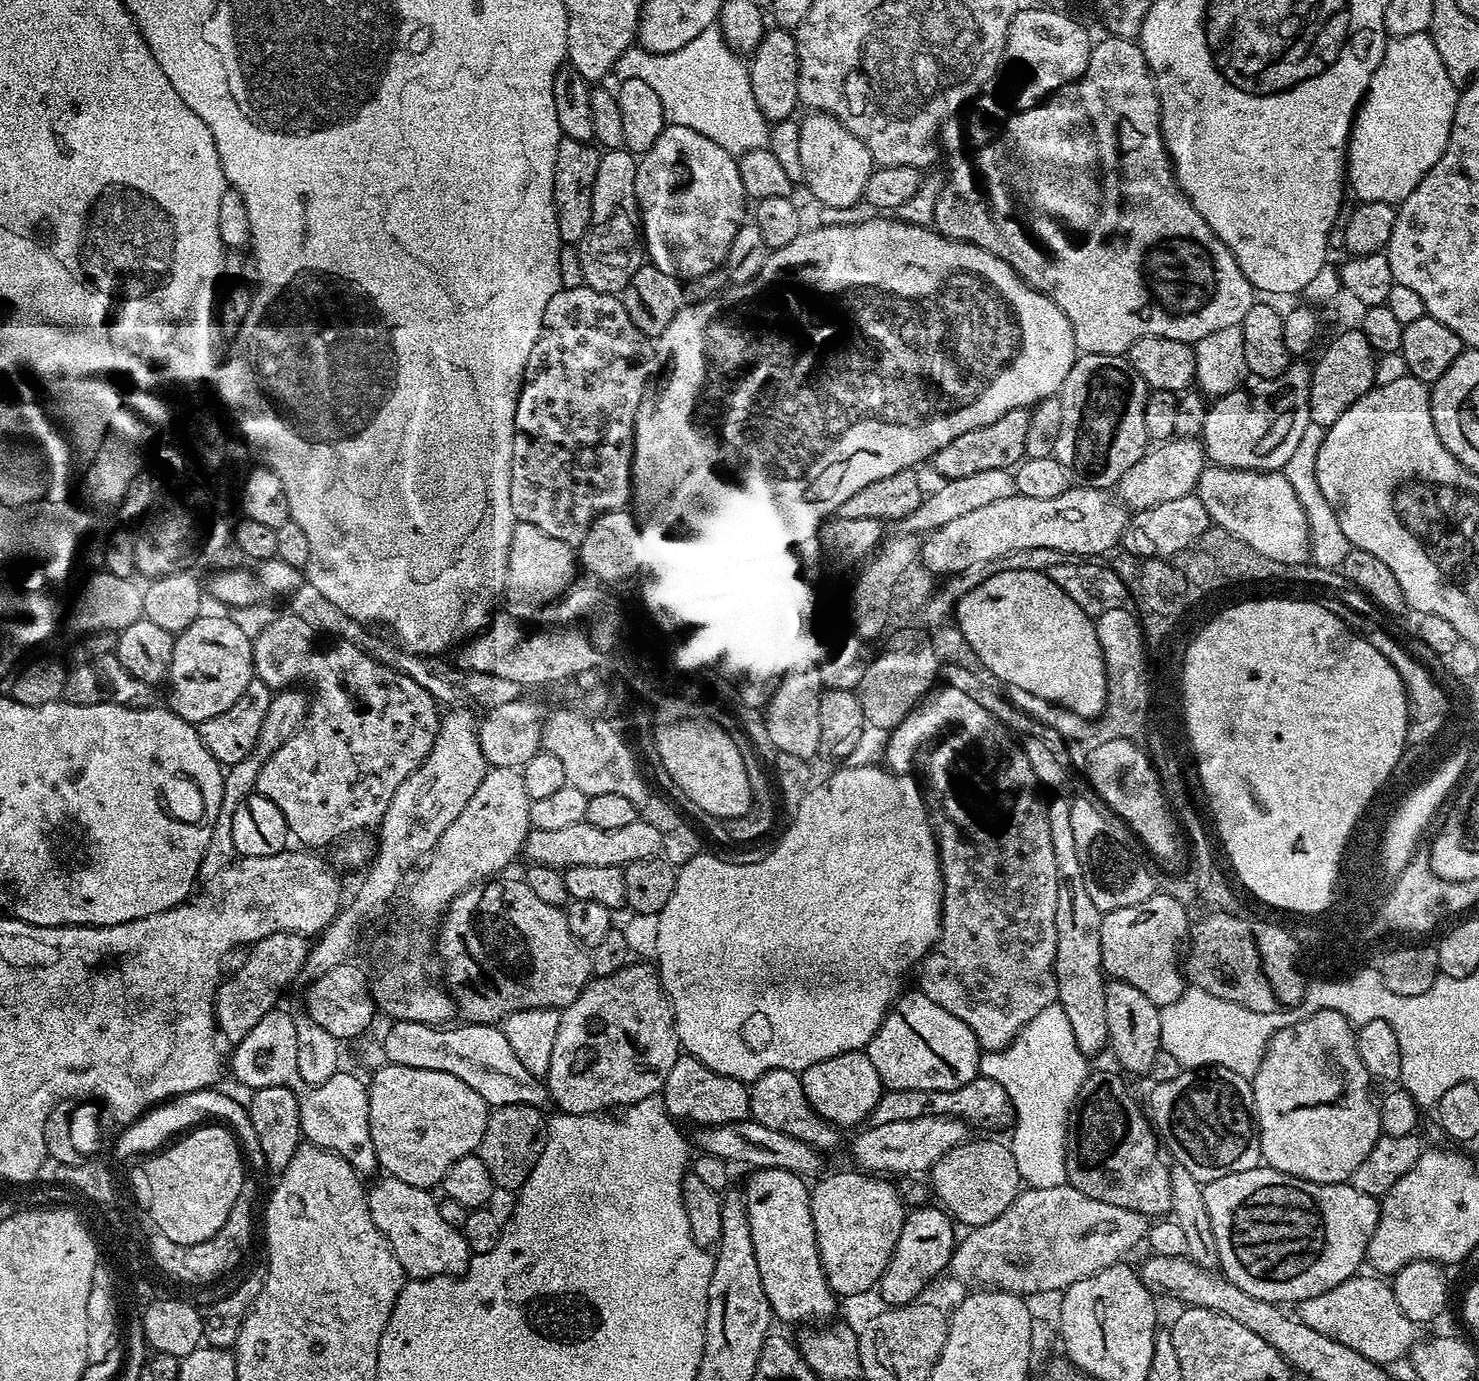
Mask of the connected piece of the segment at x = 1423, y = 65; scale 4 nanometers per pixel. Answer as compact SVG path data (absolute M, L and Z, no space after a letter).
M1428 32L1389 39L1384 46L1382 62L1378 62L1378 70L1374 70L1374 78L1370 78L1370 86L1356 110L1352 135L1348 137L1346 180L1351 195L1353 192L1360 202L1386 202L1393 206L1410 198L1418 182L1426 178L1446 150L1457 99L1458 86L1450 82L1450 74L1446 74L1446 66L1442 66L1442 57Z

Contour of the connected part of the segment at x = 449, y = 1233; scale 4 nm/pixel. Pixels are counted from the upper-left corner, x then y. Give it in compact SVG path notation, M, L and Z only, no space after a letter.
M385 1175L383 1179L378 1181L373 1188L367 1189L370 1214L374 1218L374 1226L378 1226L390 1250L394 1250L405 1277L414 1280L431 1280L434 1276L456 1278L463 1274L468 1269L470 1259L468 1243L464 1240L461 1229L450 1226L450 1222L445 1222L442 1218L437 1197L432 1197L433 1193L429 1189L410 1186L393 1176Z

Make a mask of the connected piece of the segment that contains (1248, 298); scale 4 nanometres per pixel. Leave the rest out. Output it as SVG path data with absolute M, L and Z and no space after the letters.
M1105 35L1105 40L1096 40L1092 57L1080 78L1058 92L1053 92L1047 100L1032 108L1017 111L1017 116L1009 115L1002 128L1002 135L983 145L973 158L972 164L964 160L952 168L932 216L935 227L950 240L964 240L978 246L1015 268L1033 288L1051 296L1052 301L1066 314L1074 330L1074 342L1081 353L1120 356L1127 353L1128 347L1138 338L1161 336L1174 338L1187 344L1214 334L1214 330L1226 330L1226 326L1241 324L1254 303L1254 289L1251 282L1242 274L1238 262L1229 250L1210 230L1206 218L1194 210L1194 206L1176 182L1172 171L1172 157L1164 145L1164 134L1160 130L1160 94L1152 71L1136 40L1123 40L1120 36Z

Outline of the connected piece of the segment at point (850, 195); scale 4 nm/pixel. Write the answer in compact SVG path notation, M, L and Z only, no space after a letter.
M812 110L805 120L799 121L800 141L798 150L802 150L802 170L804 171L803 183L808 184L812 191L812 196L820 204L825 204L828 208L852 208L857 203L861 203L864 195L864 187L868 177L874 171L874 161L870 150L862 142L862 138L854 135L841 120L828 115L823 110Z

